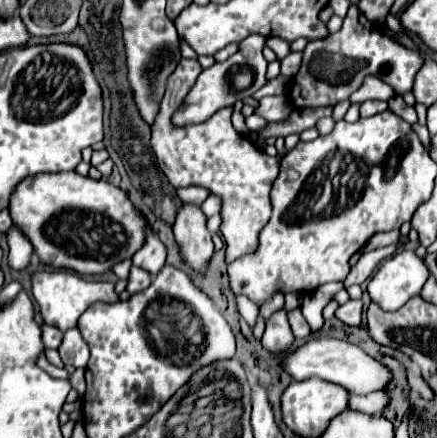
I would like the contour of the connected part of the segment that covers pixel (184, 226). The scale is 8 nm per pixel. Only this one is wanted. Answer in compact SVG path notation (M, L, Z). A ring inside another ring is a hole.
M184 203L174 221L174 235L180 245L180 251L186 263L198 271L204 271L212 253L212 237L206 227L206 215L202 213L200 205Z

